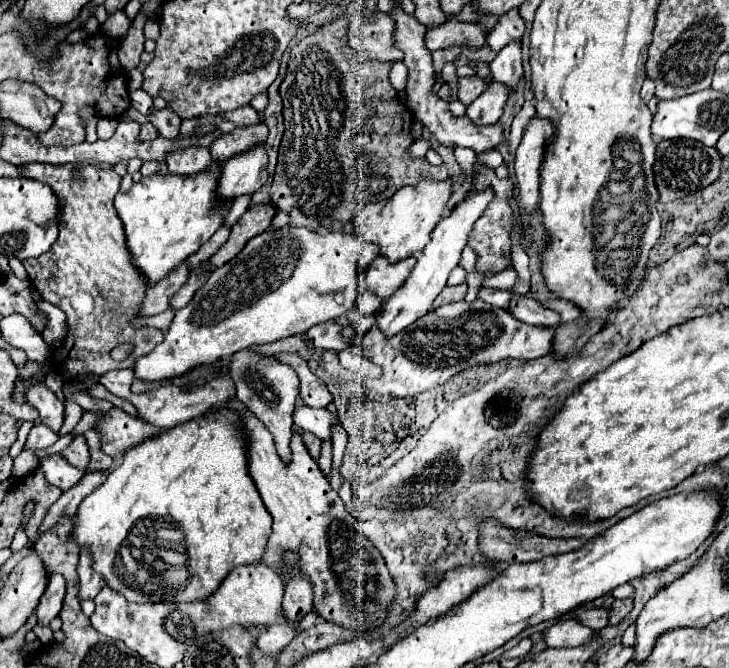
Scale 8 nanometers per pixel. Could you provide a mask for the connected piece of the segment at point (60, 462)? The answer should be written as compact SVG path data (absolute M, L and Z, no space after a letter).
M52 453L40 459L40 469L44 473L44 477L60 487L62 491L68 491L70 487L74 487L80 479L82 479L82 471L78 471L76 467L72 467L64 457L60 457L60 453Z

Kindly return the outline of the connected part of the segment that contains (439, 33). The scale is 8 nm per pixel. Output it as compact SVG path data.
M452 19L438 27L428 29L424 43L430 51L446 49L450 45L468 45L468 47L480 49L486 43L486 31L480 25L462 23L462 21Z

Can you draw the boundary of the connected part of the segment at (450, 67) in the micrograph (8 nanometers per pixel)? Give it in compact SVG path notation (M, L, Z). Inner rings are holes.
M446 63L444 65L444 69L442 69L442 79L446 81L446 83L450 83L450 87L452 87L452 99L450 101L454 101L456 99L456 63Z

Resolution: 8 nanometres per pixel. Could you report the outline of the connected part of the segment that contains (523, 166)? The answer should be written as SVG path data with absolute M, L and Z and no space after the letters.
M534 117L526 133L522 137L522 143L516 149L516 181L518 181L518 207L522 209L522 215L532 215L538 203L538 169L542 163L544 147L552 137L552 125L550 121Z

